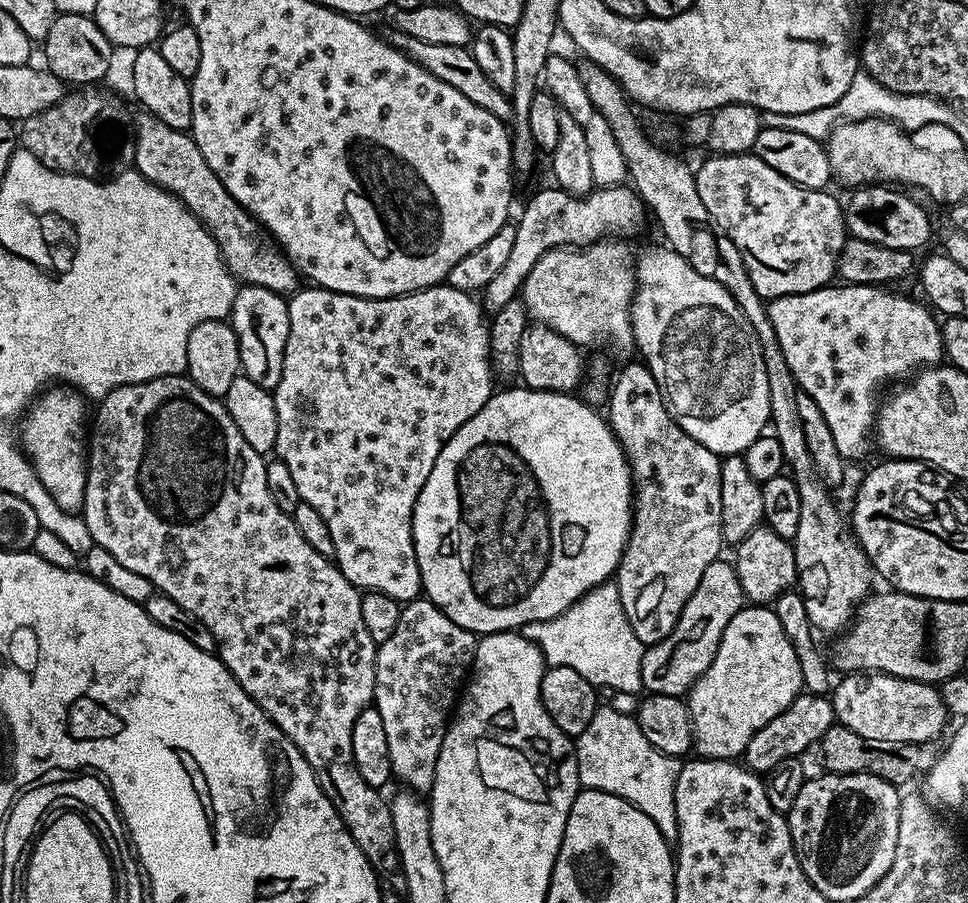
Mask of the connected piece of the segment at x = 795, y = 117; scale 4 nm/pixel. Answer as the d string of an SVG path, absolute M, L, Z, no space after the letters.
M858 70L854 74L854 82L850 82L850 90L838 98L830 106L822 106L818 110L810 110L806 114L778 114L777 112L761 112L760 122L766 128L785 128L798 130L798 134L810 134L810 138L821 142L827 141L835 128L842 124L857 120L887 120L909 133L916 133L927 124L937 123L936 108L938 102L932 96L903 96L897 92L886 90L866 71Z

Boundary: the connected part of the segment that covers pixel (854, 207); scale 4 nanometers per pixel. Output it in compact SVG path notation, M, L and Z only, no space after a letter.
M869 182L857 187L843 205L844 227L847 235L854 240L874 242L878 246L890 246L894 250L912 252L920 248L932 236L932 220L928 212L916 200L904 192L883 188L883 183Z

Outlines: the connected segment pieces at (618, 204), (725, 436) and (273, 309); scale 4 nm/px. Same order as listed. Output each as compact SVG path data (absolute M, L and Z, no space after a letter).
M623 184L614 187L595 187L587 196L574 196L559 186L544 188L532 195L520 212L520 220L515 221L514 247L502 270L482 290L482 303L489 313L494 314L506 306L506 302L517 299L518 293L524 287L524 279L534 270L534 262L555 248L585 248L594 242L605 238L630 238L631 235L642 229L644 223L649 223L650 213L635 189L631 185Z
M661 246L661 248L652 248L649 252L642 253L641 256L639 253L634 267L636 270L636 297L632 299L632 329L636 339L636 352L639 355L644 355L641 356L643 363L647 364L650 374L654 374L654 382L658 382L658 390L662 390L662 398L668 407L669 414L674 418L674 422L678 422L678 426L682 430L686 430L686 434L690 434L690 438L702 442L702 446L706 446L706 450L716 453L721 458L741 455L748 449L750 442L754 442L758 437L765 435L772 418L770 414L770 386L766 382L764 355L754 330L746 322L742 310L738 310L734 298L730 298L726 289L718 286L718 282L698 274L698 270L694 270L694 266L686 263L671 248Z
M253 284L241 287L234 298L230 323L238 338L242 374L258 386L274 390L282 378L282 358L286 354L286 338L290 334L287 299Z

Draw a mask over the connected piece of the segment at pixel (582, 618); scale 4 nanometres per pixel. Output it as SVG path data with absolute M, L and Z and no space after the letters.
M614 582L590 589L581 600L554 618L524 625L522 634L540 647L545 665L578 670L597 689L638 693L643 689L640 667L646 646L634 634L626 610L622 610L622 594Z

